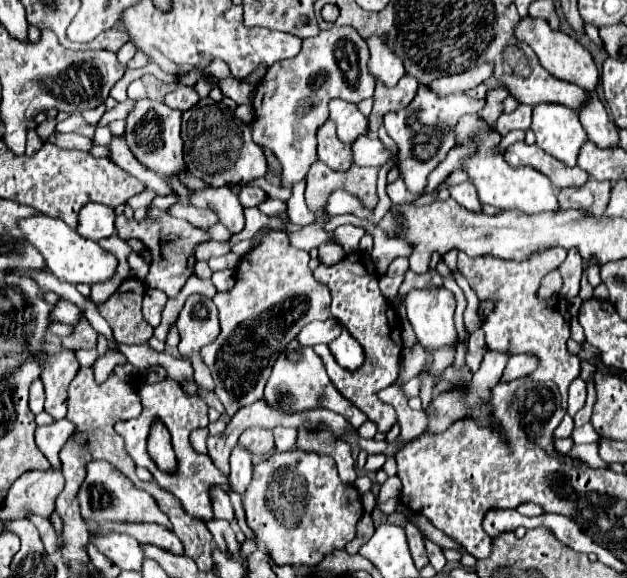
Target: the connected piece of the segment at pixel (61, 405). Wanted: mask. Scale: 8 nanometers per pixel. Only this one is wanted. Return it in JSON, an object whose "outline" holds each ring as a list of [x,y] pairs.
{"outline":[[[64,350],[64,352],[56,352],[56,354],[48,354],[46,358],[46,366],[42,370],[42,382],[46,386],[46,406],[42,412],[36,416],[36,424],[52,424],[54,420],[62,420],[66,416],[66,400],[68,400],[68,386],[74,380],[76,372],[78,372],[78,360],[74,356],[72,350]]]}

